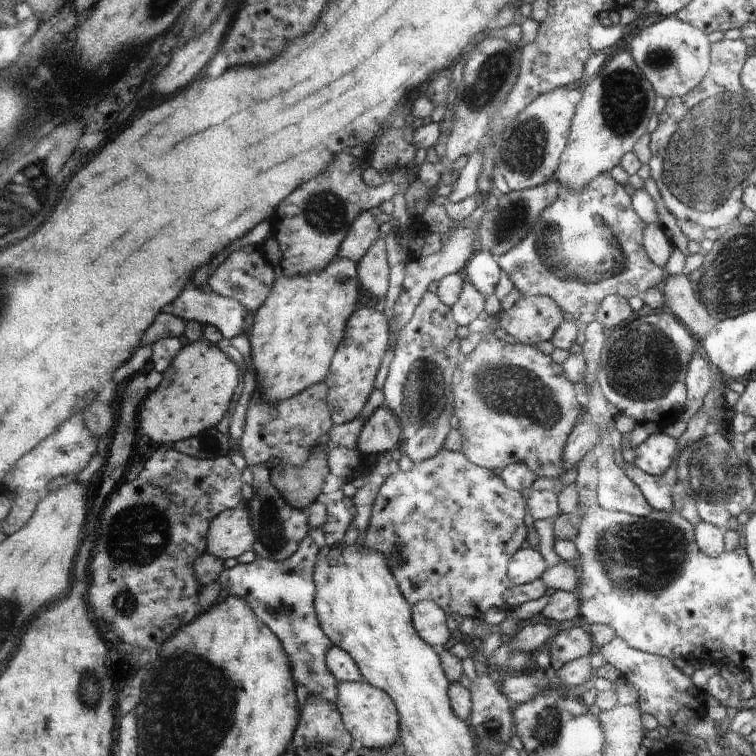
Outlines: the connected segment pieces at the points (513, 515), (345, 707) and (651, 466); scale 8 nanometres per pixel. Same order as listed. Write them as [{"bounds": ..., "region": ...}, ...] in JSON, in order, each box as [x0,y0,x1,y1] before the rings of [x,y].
[{"bounds":[365,448,547,618],"region":[[[443,448],[427,462],[415,462],[405,472],[391,472],[379,490],[365,546],[385,554],[387,564],[401,586],[401,592],[413,608],[419,602],[435,600],[447,612],[447,616],[459,614],[463,618],[473,618],[489,608],[497,608],[509,614],[513,606],[537,600],[547,590],[541,578],[523,586],[515,586],[509,580],[509,574],[505,574],[505,566],[509,566],[509,560],[513,558],[511,554],[525,540],[523,518],[525,504],[517,490],[507,488],[491,470],[469,462],[465,452],[451,452]]]},{"bounds":[337,680,401,748],"region":[[[367,680],[363,682],[347,682],[341,684],[341,698],[337,702],[337,708],[345,720],[345,726],[349,730],[349,734],[361,742],[363,748],[389,748],[393,744],[399,742],[401,738],[401,716],[399,716],[399,708],[397,702],[393,700],[391,694],[387,694],[385,690],[369,684]]]},{"bounds":[635,434,677,476],"region":[[[651,434],[635,448],[635,466],[649,476],[663,474],[677,458],[677,440],[663,434]]]}]

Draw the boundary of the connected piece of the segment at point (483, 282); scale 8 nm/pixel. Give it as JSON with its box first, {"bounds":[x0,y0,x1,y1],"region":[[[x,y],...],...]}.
{"bounds":[467,250,501,298],"region":[[[479,250],[469,260],[467,278],[471,280],[471,284],[475,286],[475,290],[479,294],[483,294],[483,298],[487,298],[489,294],[493,294],[493,290],[497,286],[499,272],[501,272],[501,268],[497,266],[497,260],[489,252],[481,252]]]}

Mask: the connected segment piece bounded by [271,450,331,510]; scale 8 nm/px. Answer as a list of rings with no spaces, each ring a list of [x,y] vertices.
[[[317,450],[317,454],[313,454],[313,458],[307,462],[307,466],[285,466],[279,464],[273,470],[273,484],[277,486],[277,490],[281,492],[281,496],[297,510],[307,510],[309,506],[313,506],[319,498],[319,494],[323,494],[323,486],[325,486],[325,478],[327,474],[331,474],[329,468],[329,454]]]

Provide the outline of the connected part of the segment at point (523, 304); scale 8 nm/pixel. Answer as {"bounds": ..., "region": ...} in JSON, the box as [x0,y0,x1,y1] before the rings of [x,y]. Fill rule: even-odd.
{"bounds":[497,296,561,346],"region":[[[521,296],[509,310],[501,310],[497,316],[499,332],[513,336],[523,346],[551,340],[561,326],[559,306],[549,296]]]}

